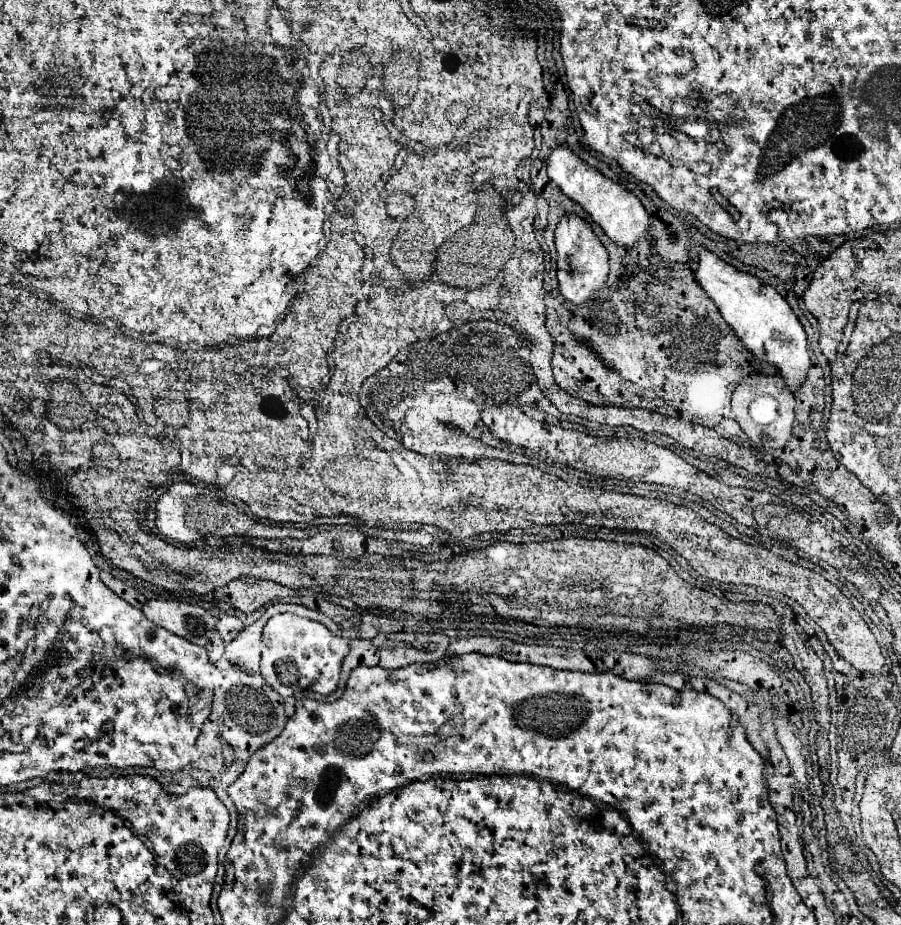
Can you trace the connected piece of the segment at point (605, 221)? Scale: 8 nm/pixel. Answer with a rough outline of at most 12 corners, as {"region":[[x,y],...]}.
{"region":[[566,145],[548,177],[628,249],[650,215],[630,191],[586,165]]}

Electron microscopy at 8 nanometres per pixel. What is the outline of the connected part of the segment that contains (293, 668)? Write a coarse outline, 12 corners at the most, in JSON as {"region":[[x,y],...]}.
{"region":[[292,613],[262,631],[260,673],[282,697],[338,685],[348,643]]}

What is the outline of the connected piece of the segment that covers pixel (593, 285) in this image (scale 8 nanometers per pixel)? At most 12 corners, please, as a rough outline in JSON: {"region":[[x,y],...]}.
{"region":[[578,215],[556,227],[558,289],[582,305],[606,283],[608,251]]}

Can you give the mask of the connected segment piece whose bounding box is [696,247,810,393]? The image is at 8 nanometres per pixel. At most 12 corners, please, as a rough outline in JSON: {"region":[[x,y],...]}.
{"region":[[698,247],[696,279],[796,393],[806,333],[776,289]]}

